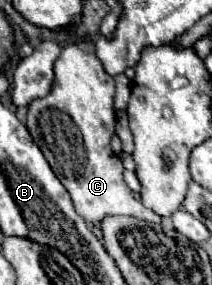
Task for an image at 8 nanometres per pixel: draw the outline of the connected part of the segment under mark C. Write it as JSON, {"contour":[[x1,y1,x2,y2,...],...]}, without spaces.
{"contour":[[79,40,79,42,73,42,73,46,67,44,55,62,55,82,53,82,51,92,45,98,37,98,29,104,27,130,33,136,35,144,41,148,55,176,61,180,61,184,71,194,75,210,85,218,85,222,99,226,101,218,113,216,113,214,127,214,127,216,135,216,135,218,149,220,149,222,161,222,161,218,155,212,147,210,139,200,133,198,133,192,123,180,121,158,111,150,111,136,115,132,113,98,115,98,115,82,103,70,101,62,95,58,93,42]]}

